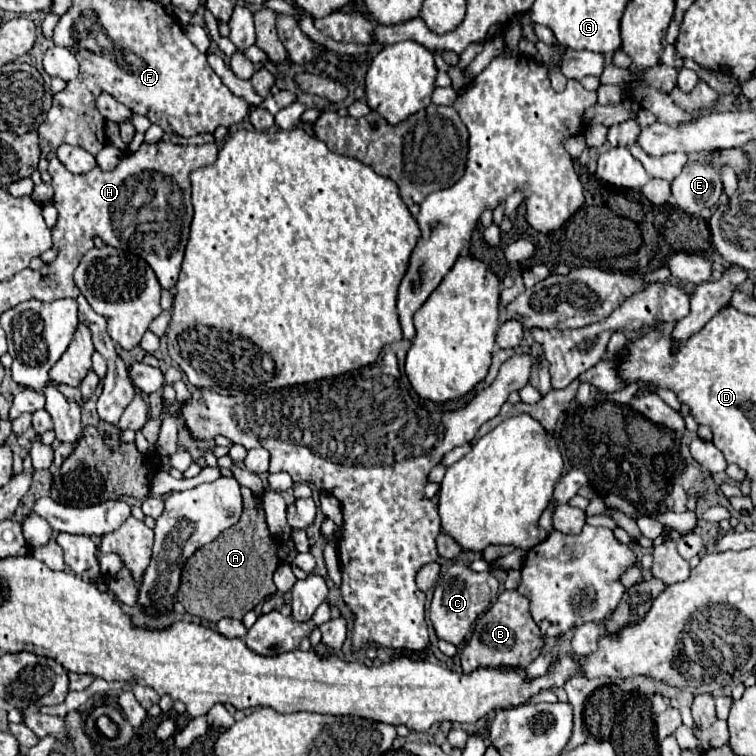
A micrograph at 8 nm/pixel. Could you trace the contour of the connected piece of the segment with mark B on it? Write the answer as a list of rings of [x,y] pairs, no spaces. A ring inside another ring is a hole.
[[[516,589],[500,593],[496,603],[476,621],[472,637],[462,647],[460,651],[462,669],[470,673],[478,667],[498,667],[498,665],[524,667],[532,663],[542,649],[542,633],[534,623],[528,607],[530,601],[524,595],[520,595]]]

